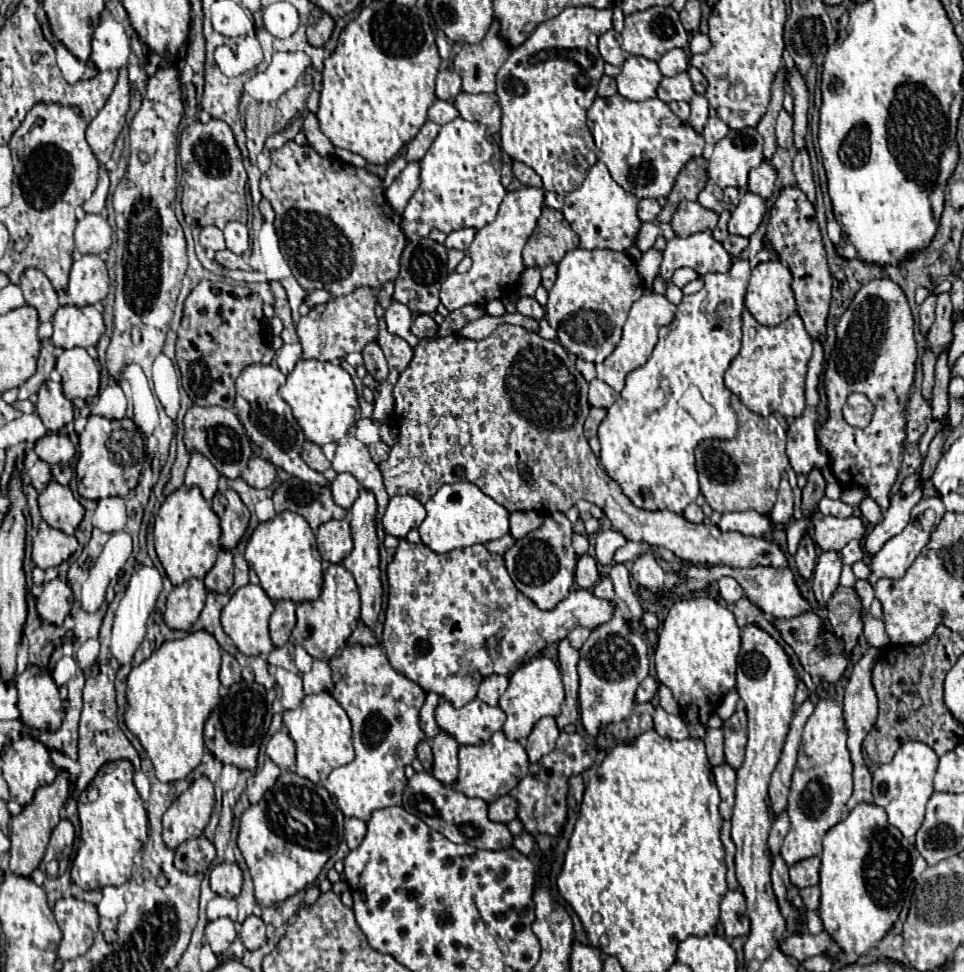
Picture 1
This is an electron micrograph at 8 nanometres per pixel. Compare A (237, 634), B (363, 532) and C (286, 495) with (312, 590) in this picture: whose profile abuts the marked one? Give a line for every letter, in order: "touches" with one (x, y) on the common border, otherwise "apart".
A: touches (265, 592)
B: apart
C: touches (298, 515)

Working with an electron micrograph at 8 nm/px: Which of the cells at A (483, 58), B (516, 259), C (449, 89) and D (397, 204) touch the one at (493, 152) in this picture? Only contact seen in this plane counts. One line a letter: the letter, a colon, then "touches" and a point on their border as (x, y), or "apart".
A: apart
B: touches (496, 214)
C: apart
D: touches (415, 189)

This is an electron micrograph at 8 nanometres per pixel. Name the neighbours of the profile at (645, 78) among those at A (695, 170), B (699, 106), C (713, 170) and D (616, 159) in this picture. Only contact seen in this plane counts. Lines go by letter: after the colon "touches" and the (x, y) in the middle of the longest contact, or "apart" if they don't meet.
A: apart
B: apart
C: apart
D: touches (635, 100)

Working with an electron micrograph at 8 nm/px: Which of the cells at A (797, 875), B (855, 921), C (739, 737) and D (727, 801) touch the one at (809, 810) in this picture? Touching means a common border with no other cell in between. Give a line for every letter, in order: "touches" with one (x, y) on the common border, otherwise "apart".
A: touches (804, 858)
B: touches (828, 831)
C: apart
D: apart

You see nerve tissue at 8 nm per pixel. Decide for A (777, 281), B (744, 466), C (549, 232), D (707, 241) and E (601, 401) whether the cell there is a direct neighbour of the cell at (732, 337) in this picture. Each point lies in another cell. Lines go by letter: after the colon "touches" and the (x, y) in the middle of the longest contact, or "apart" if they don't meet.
A: touches (746, 289)
B: touches (714, 438)
C: apart
D: touches (719, 272)
E: touches (614, 402)

